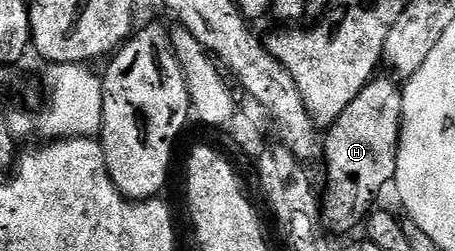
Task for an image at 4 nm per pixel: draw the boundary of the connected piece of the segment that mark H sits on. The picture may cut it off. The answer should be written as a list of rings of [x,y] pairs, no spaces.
[[[374,77],[364,86],[362,93],[342,109],[342,117],[338,117],[323,136],[322,159],[328,162],[328,184],[324,191],[322,187],[322,219],[325,224],[333,222],[338,227],[356,227],[360,223],[361,226],[373,210],[372,202],[383,193],[387,183],[389,186],[395,180],[400,126],[404,120],[404,92],[395,78],[380,78]]]

